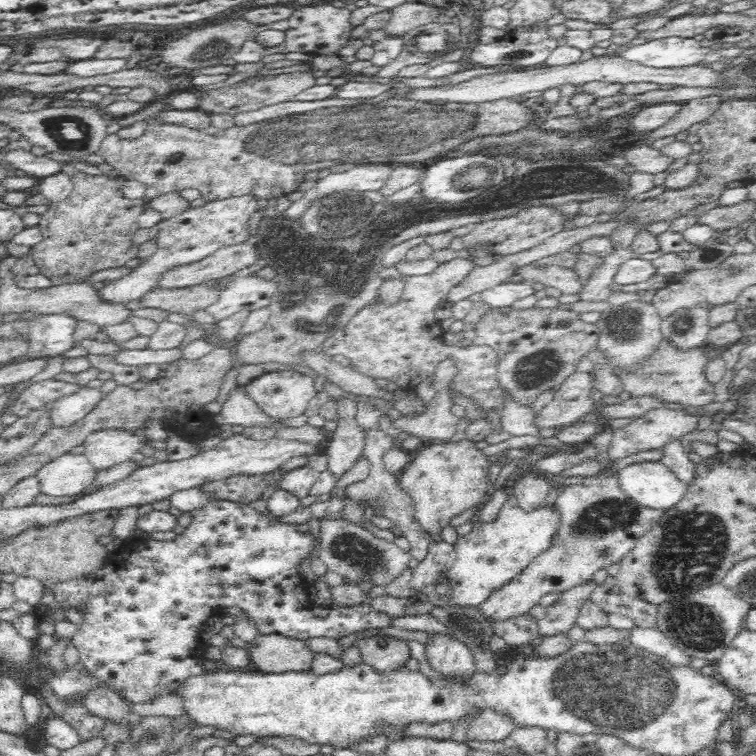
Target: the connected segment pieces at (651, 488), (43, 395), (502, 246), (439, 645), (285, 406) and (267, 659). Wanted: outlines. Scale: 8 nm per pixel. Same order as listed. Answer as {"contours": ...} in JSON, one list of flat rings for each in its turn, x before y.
{"contours":[[[661,461,624,467,619,483,629,498,654,511,668,511,682,500,686,492,686,483]],[[54,379,42,380,24,389,13,402,13,406,2,411,15,413,17,416,26,416,30,410,44,408,59,398,74,394,82,388,84,387,80,384,69,384]],[[532,207,528,210,519,212,516,216,504,218,502,220,492,220,483,223,477,223,474,230,466,236,456,236,451,241,451,249,459,251,466,249,471,242,484,241,490,239,494,243,494,252,502,256,517,254,538,244,557,234,561,228,561,215,558,209,548,207]],[[428,632,428,642,424,644,429,666,445,676,454,672,472,674,477,670,470,649,448,632]],[[277,371,268,372,260,376,258,379,246,385,248,394,252,400,268,415,271,419,293,419,303,420,305,418,305,410,308,408,308,402,316,396,316,388,314,388,315,379,312,373,302,375,293,371]],[[259,634,246,649,254,666,264,672,310,671,315,654,305,641,282,635]]]}

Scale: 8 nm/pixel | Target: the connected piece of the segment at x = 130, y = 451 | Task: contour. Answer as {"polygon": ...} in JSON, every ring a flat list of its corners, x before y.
{"polygon":[[108,429,93,432,83,442,86,458,97,470,112,468,120,462,130,460,145,439,128,430]]}

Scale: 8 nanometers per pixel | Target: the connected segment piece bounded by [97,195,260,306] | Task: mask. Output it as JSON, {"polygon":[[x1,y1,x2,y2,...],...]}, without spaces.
{"polygon":[[252,195,213,200,202,206,189,207,180,214,163,219,157,225,158,237,155,238,157,250,136,266,130,274,102,286,97,291,97,298,101,304,107,306,126,306,128,302,142,299,142,296,158,287,160,279,166,272,199,262,218,251,218,248,251,240,247,222,250,216,260,209,256,201]]}

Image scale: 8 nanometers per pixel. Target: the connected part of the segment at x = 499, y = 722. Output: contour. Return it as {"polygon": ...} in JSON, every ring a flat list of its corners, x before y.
{"polygon":[[484,712,480,718,472,720,468,726,465,742,475,740,480,744,496,742,501,746,502,740,509,737,515,727,494,712]]}

